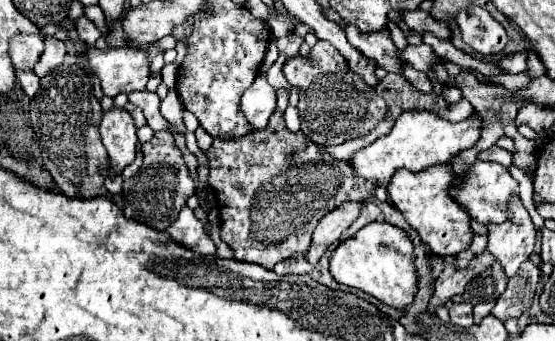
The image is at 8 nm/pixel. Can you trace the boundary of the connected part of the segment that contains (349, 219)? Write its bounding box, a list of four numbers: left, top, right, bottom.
[307,202,363,264]

